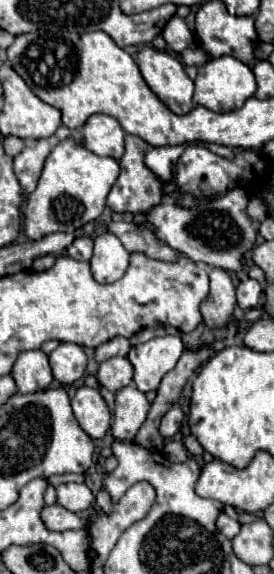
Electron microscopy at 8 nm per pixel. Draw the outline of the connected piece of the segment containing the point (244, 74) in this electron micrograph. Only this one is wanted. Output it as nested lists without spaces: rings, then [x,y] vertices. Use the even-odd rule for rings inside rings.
[[[220,56],[220,58],[214,58],[214,60],[206,62],[204,66],[200,66],[194,82],[196,82],[194,102],[212,112],[238,110],[256,92],[256,80],[254,80],[252,70],[244,62],[240,62],[238,58],[232,58],[232,56]]]

